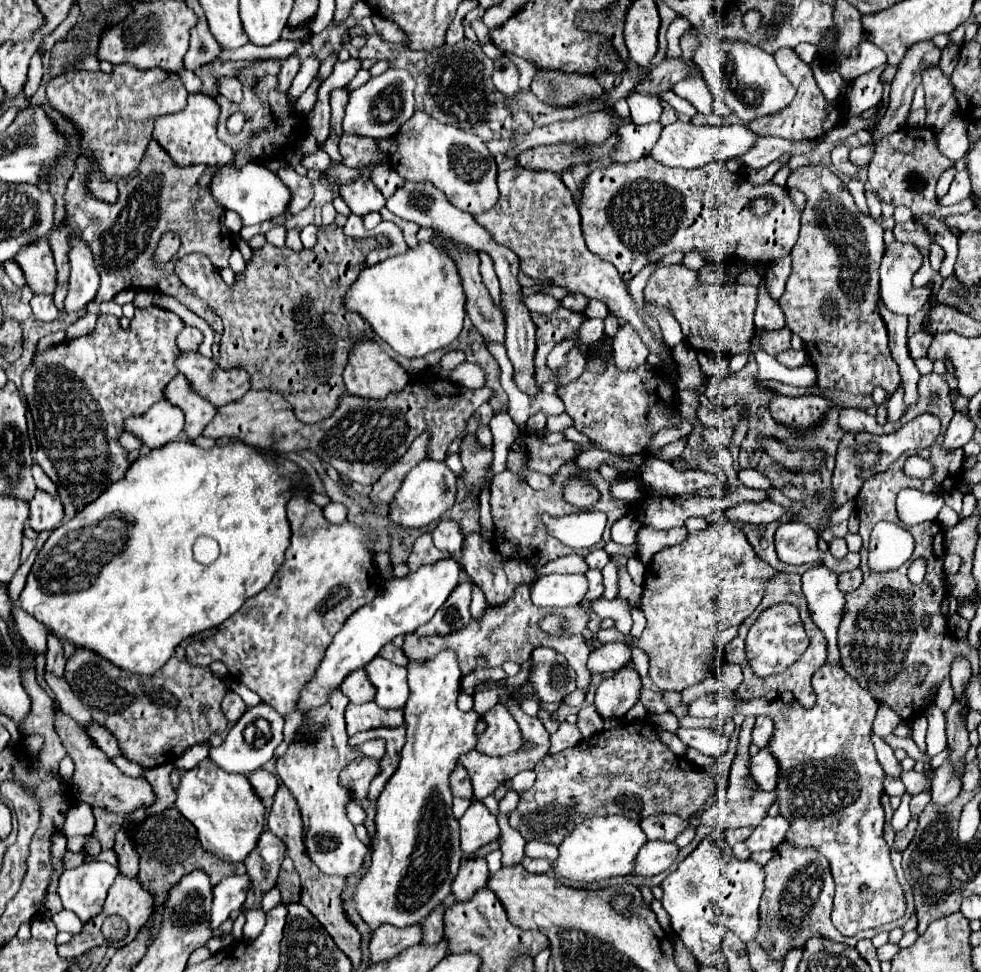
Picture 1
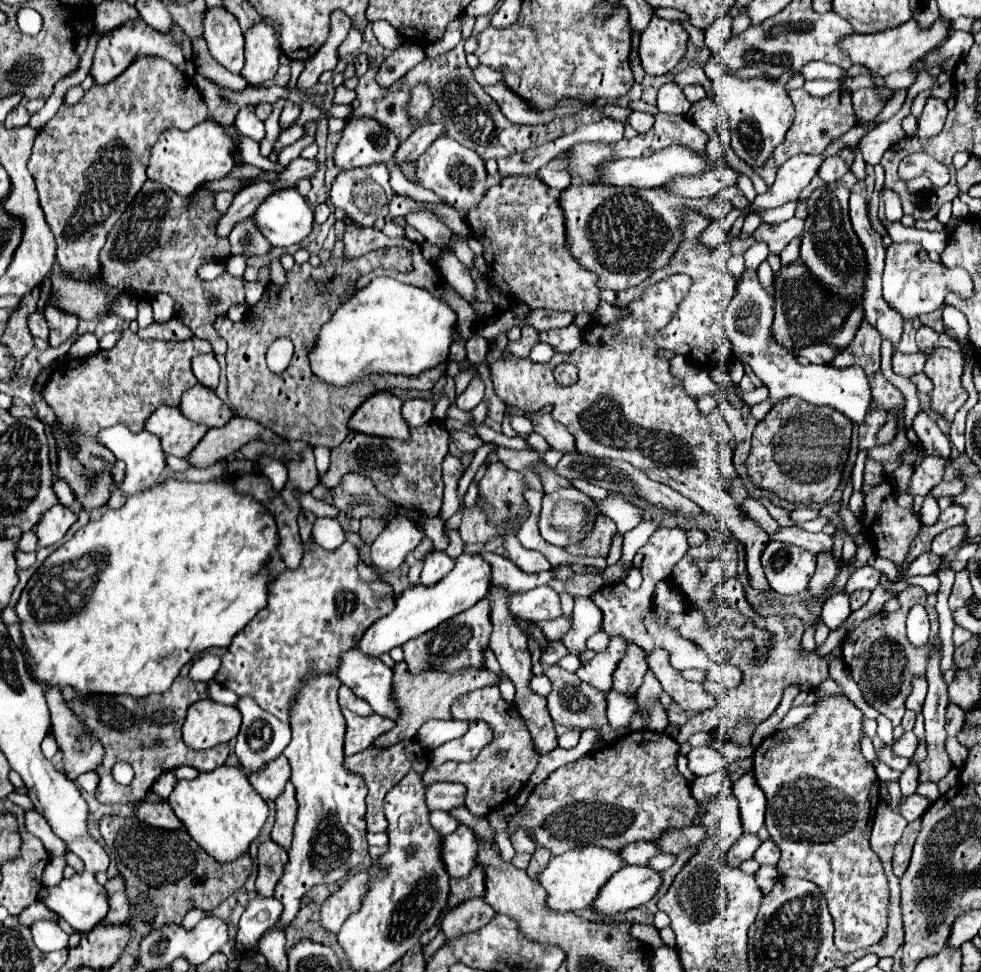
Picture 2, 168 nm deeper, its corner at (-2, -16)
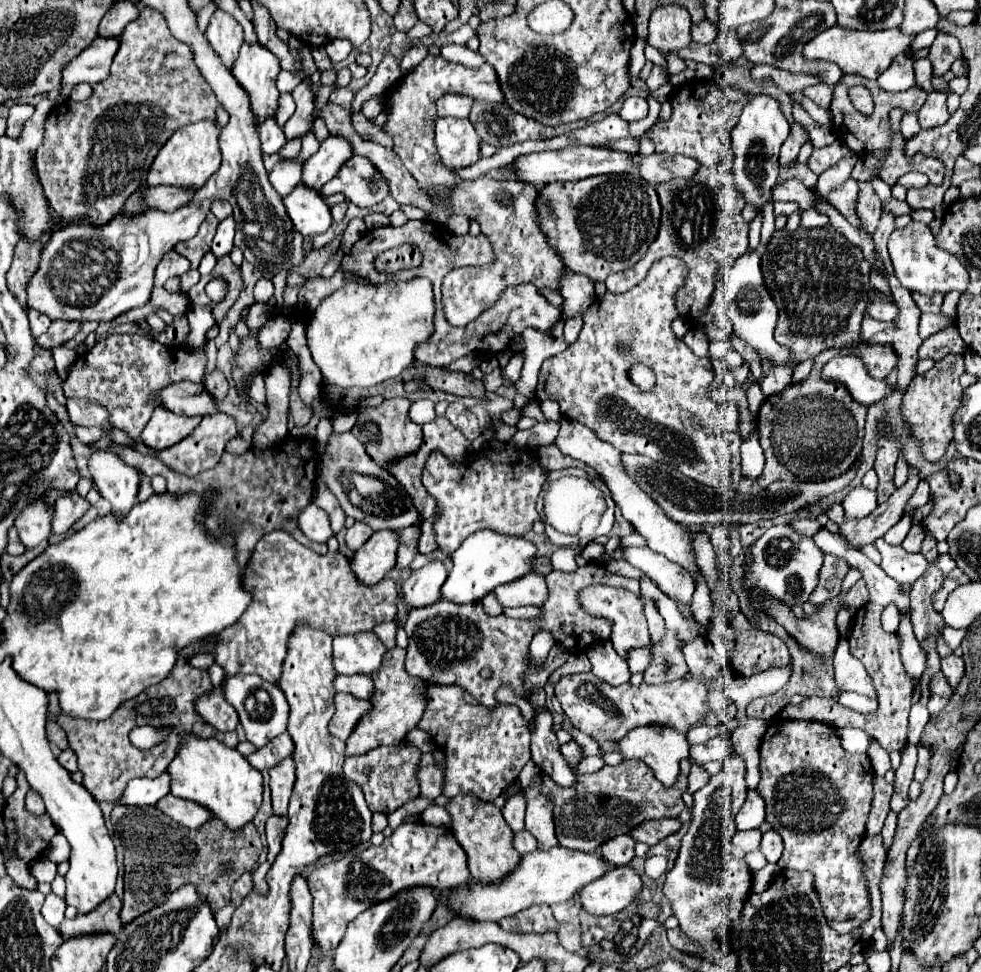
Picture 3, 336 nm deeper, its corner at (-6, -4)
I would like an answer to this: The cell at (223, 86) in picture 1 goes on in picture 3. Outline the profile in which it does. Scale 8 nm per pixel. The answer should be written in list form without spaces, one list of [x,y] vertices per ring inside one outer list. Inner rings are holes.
[[[267,116],[259,122],[259,136],[261,136],[261,150],[263,154],[275,154],[281,150],[281,146],[287,142],[285,132],[277,124],[273,116]]]

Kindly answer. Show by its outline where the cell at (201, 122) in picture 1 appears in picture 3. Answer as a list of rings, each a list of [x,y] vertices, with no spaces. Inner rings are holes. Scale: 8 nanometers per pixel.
[[[199,120],[195,124],[187,124],[179,130],[175,130],[173,136],[159,150],[157,158],[153,160],[149,176],[147,176],[147,184],[149,186],[169,184],[169,186],[201,188],[205,184],[205,180],[209,180],[209,176],[219,170],[219,164],[221,164],[217,138],[219,138],[219,128],[211,120]]]

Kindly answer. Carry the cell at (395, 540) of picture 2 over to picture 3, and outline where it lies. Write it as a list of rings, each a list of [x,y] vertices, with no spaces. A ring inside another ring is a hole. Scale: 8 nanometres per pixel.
[[[395,530],[375,532],[353,556],[351,568],[365,584],[377,584],[397,564],[399,534]]]

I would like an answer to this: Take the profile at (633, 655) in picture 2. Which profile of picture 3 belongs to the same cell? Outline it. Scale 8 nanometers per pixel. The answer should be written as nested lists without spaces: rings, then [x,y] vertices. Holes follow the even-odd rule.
[[[589,586],[589,588],[583,588],[581,594],[581,604],[587,612],[595,614],[595,616],[603,616],[607,620],[613,622],[613,632],[611,632],[611,642],[613,642],[613,648],[615,652],[627,660],[627,654],[629,650],[633,648],[643,648],[647,646],[649,640],[649,632],[647,632],[647,620],[645,620],[645,614],[643,614],[643,602],[623,590],[623,588],[607,588],[607,586]]]

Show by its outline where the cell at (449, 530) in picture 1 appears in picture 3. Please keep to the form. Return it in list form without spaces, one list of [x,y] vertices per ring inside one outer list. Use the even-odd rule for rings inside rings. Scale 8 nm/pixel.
[[[433,560],[429,564],[425,564],[423,568],[413,570],[411,576],[403,582],[403,586],[401,586],[403,598],[413,608],[435,604],[439,600],[439,588],[443,586],[445,578],[447,578],[445,562]]]

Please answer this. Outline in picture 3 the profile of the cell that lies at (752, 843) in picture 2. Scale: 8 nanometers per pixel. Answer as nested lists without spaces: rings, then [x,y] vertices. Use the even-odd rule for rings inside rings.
[[[741,830],[733,836],[731,852],[733,852],[733,856],[743,858],[747,852],[757,850],[759,842],[761,842],[761,832],[759,830]]]

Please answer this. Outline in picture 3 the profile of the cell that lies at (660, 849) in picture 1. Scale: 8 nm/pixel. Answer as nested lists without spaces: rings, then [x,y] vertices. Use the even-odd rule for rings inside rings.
[[[615,866],[599,880],[587,884],[581,892],[583,910],[595,916],[617,914],[625,910],[643,890],[641,876],[629,866]]]

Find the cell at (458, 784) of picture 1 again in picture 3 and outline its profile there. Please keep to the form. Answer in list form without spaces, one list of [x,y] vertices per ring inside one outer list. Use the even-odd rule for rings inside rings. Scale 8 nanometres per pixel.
[[[423,754],[423,764],[419,766],[419,784],[421,784],[421,796],[429,798],[431,802],[443,792],[445,772],[441,766],[437,766],[433,754]]]

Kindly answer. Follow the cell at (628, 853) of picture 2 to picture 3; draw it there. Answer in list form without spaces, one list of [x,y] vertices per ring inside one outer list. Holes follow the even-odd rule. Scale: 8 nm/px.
[[[617,836],[603,844],[601,854],[613,866],[625,866],[635,858],[635,840],[631,836]]]

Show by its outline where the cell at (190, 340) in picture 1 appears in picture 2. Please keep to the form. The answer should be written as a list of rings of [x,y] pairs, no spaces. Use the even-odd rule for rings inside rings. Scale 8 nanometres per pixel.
[[[203,354],[193,358],[193,374],[205,388],[215,390],[219,384],[219,364],[213,354]]]

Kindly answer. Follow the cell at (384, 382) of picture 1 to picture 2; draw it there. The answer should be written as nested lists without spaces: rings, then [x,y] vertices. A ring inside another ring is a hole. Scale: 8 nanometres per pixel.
[[[377,392],[357,408],[349,420],[349,428],[359,434],[409,440],[409,426],[401,416],[401,406],[401,398],[389,392]]]

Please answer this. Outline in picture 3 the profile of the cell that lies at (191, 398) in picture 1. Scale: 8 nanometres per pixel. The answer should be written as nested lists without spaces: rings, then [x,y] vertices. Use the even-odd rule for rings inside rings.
[[[157,406],[141,434],[141,440],[155,450],[163,450],[187,438],[199,422],[201,416],[181,416],[163,406]]]

